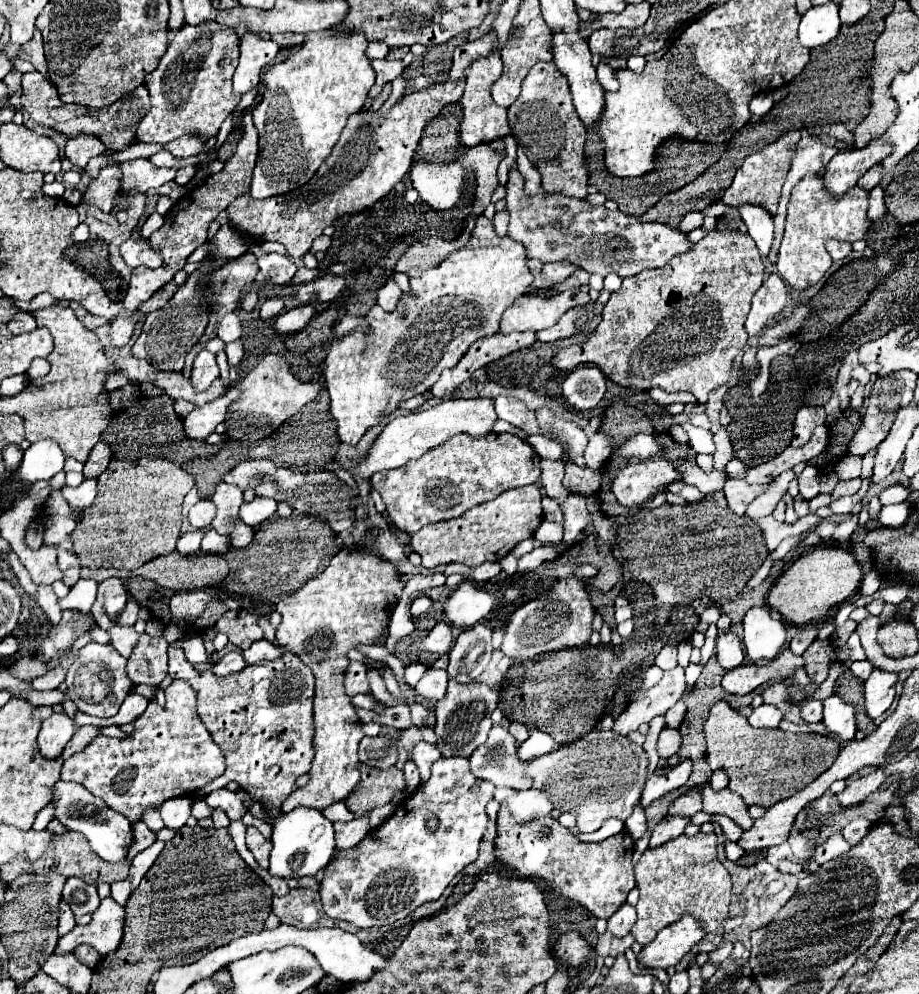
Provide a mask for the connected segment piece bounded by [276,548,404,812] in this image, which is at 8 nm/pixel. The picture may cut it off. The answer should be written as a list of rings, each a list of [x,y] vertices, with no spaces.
[[[342,548],[322,576],[312,578],[296,590],[296,594],[290,594],[276,604],[276,610],[282,616],[276,642],[296,654],[316,678],[314,760],[308,772],[310,780],[282,802],[282,812],[290,812],[296,806],[324,810],[332,802],[344,800],[360,780],[358,744],[364,738],[364,732],[356,708],[344,692],[344,672],[350,664],[346,654],[358,644],[376,644],[388,634],[390,614],[398,604],[402,590],[404,582],[392,562],[368,550]]]

